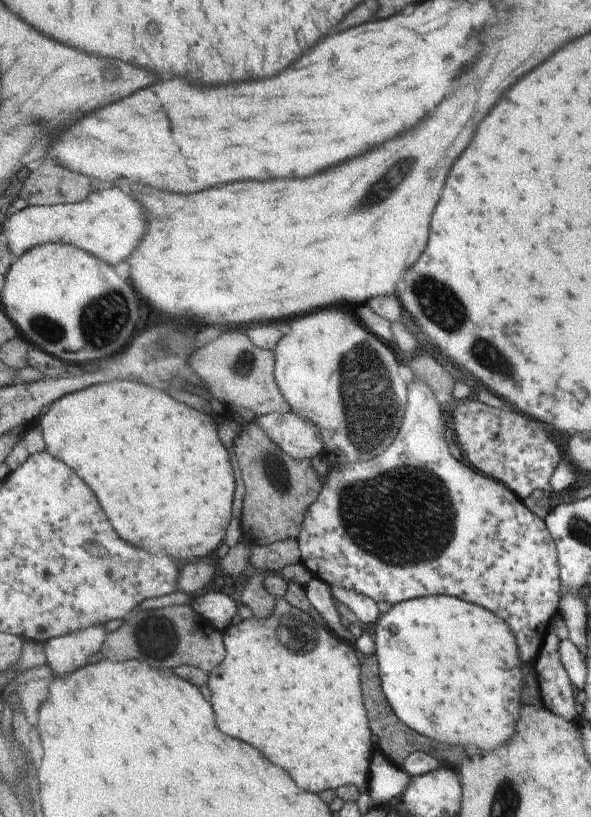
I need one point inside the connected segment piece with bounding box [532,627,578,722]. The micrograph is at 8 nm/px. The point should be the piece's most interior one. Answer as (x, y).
(552, 676)

